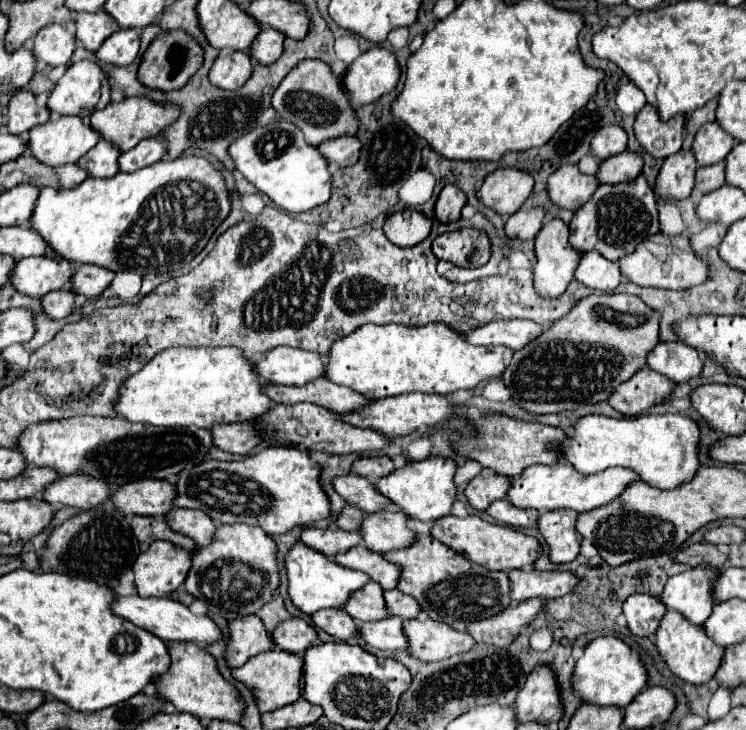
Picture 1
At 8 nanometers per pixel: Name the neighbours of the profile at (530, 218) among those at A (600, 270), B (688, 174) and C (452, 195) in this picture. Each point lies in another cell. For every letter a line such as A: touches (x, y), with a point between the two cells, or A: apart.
A: apart
B: apart
C: apart

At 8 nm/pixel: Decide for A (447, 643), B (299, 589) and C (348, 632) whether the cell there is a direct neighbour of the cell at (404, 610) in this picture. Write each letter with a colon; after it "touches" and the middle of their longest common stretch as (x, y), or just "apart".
A: touches (412, 617)
B: apart
C: apart

